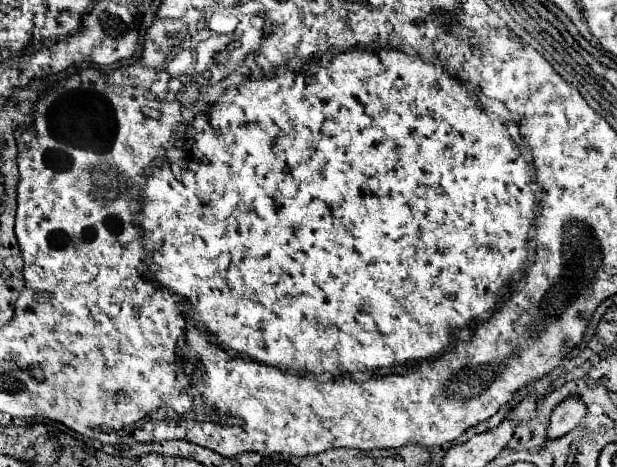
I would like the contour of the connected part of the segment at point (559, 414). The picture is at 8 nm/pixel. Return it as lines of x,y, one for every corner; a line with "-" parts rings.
570,396
566,400
562,400
550,418
550,426
548,426
548,436
550,438
560,438
564,434
568,434
570,430
574,430
582,418
586,416
586,406
582,402
582,398
578,396

